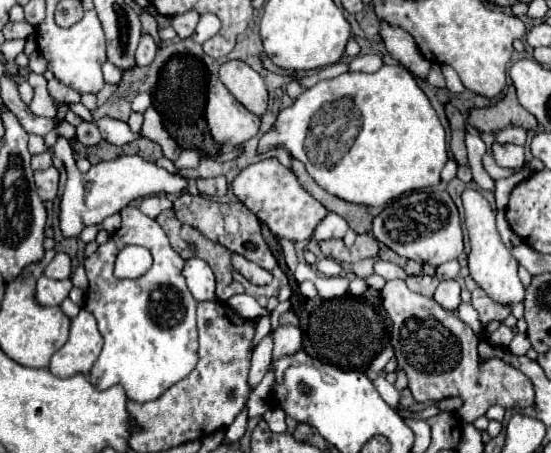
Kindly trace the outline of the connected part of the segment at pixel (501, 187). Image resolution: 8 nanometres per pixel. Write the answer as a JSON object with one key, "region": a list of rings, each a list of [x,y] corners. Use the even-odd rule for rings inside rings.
{"region":[[[523,169],[523,171],[519,171],[519,173],[515,173],[515,175],[507,177],[507,179],[499,179],[499,181],[495,183],[495,201],[497,201],[497,209],[499,209],[499,211],[503,211],[503,209],[507,207],[511,189],[513,189],[519,181],[523,181],[525,177],[529,177],[529,175],[531,175],[531,171]]]}

